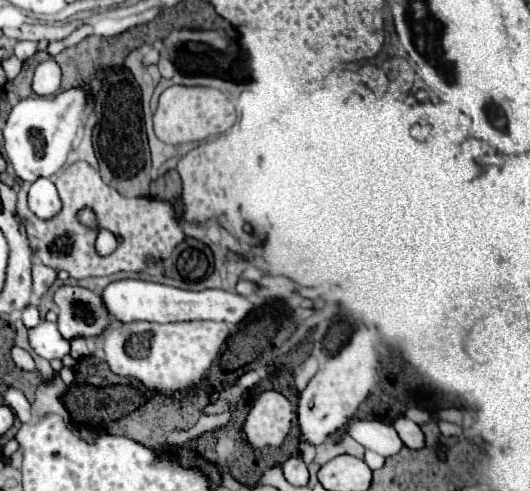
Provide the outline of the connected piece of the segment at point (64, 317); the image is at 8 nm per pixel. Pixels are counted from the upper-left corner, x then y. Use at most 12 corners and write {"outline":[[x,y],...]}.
{"outline":[[63,285],[53,299],[65,339],[95,337],[111,323],[101,297]]}

